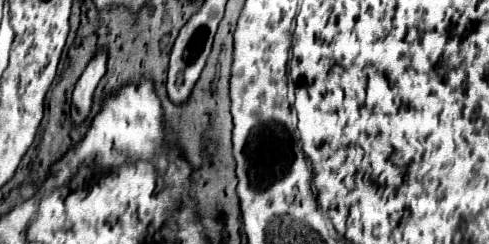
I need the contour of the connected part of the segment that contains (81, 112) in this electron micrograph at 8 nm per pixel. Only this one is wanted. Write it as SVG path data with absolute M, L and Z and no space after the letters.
M103 49L95 55L95 59L87 65L81 79L77 81L77 87L71 97L71 119L75 125L81 125L91 111L91 97L93 91L97 89L99 79L105 75L105 63L107 63L107 51Z

